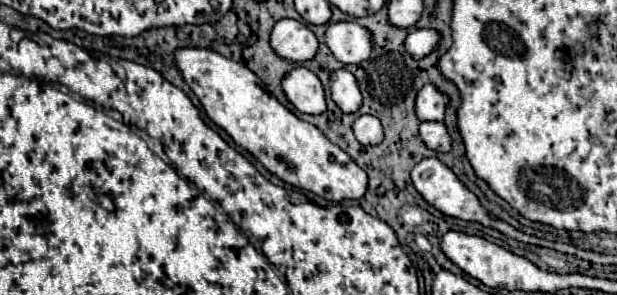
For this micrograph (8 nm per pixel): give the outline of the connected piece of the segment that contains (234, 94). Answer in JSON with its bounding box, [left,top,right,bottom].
[174,48,366,200]

